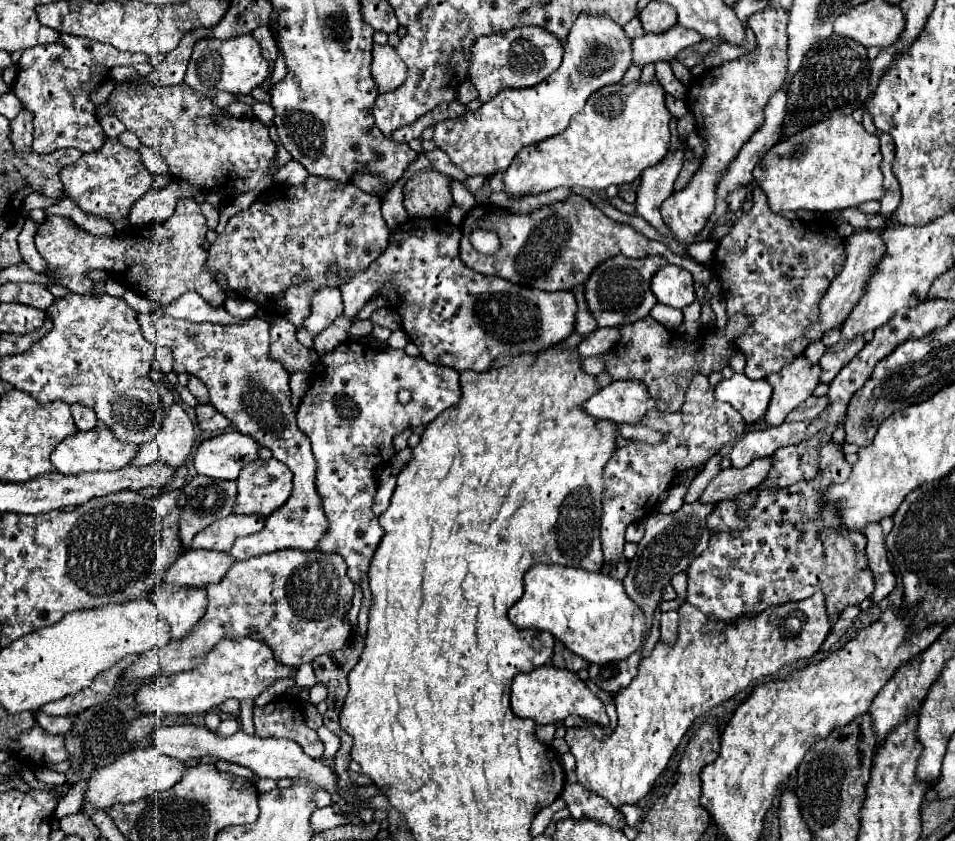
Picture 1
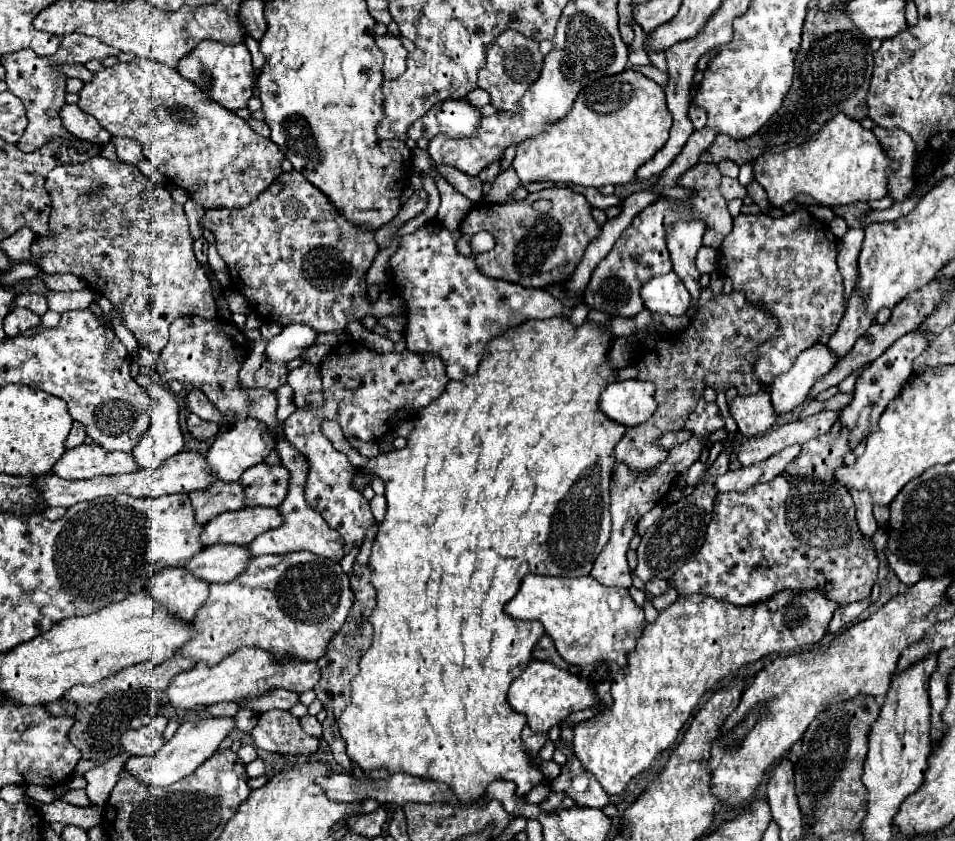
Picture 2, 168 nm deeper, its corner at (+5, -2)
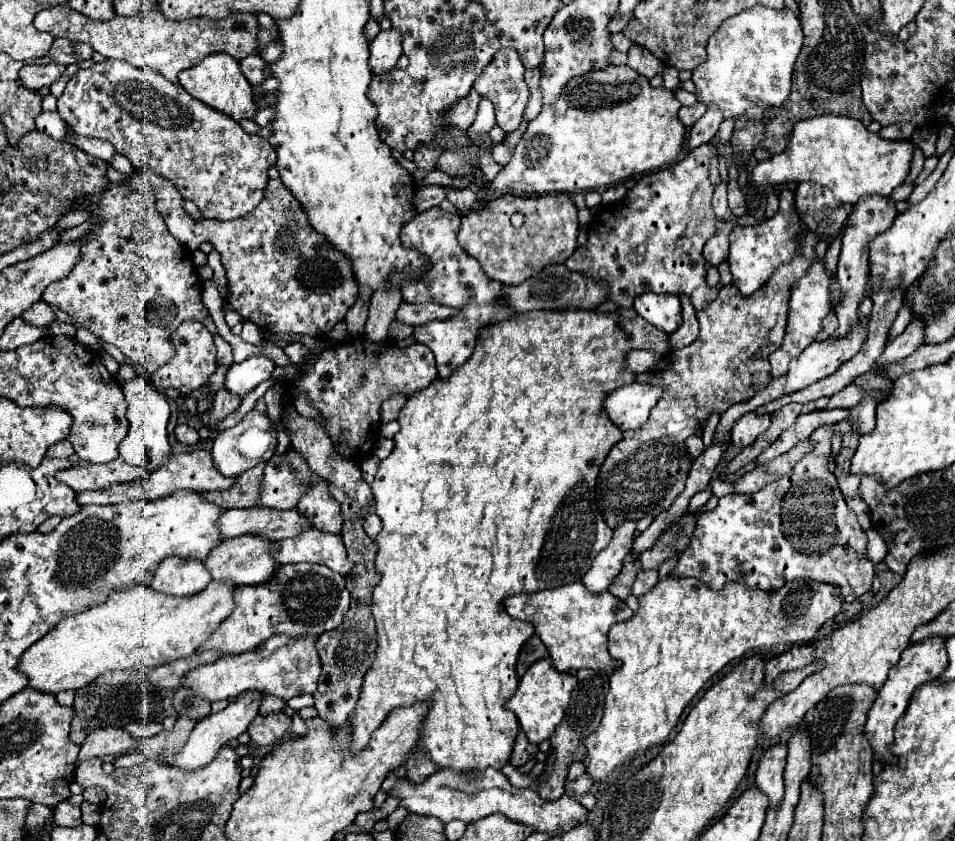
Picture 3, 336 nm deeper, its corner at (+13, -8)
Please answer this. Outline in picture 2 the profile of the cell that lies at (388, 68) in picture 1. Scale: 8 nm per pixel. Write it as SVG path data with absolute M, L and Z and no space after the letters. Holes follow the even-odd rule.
M380 36L376 38L378 48L384 52L384 80L394 80L398 74L406 70L406 48L396 36Z

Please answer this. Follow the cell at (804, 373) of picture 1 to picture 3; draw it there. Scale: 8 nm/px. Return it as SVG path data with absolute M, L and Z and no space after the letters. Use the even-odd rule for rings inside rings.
M856 324L846 336L828 338L822 342L812 342L798 358L790 362L788 370L788 384L786 394L802 390L812 382L818 382L830 374L834 374L846 360L860 352L862 344L868 338L868 324L866 328Z

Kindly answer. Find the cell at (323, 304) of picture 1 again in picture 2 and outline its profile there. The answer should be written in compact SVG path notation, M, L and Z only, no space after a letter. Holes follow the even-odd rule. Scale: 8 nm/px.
M290 324L268 342L266 356L276 362L290 362L306 348L314 346L316 336L318 332L312 330L308 324Z

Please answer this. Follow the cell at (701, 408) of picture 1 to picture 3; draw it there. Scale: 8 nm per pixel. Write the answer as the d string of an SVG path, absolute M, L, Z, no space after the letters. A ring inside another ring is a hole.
M626 522L626 524L622 524L622 528L614 530L614 536L612 536L610 544L606 546L606 550L602 550L596 556L592 568L582 578L584 586L590 592L598 594L598 592L608 590L612 580L618 576L618 572L622 570L622 562L624 562L626 554L630 552L634 530L636 530L634 522Z

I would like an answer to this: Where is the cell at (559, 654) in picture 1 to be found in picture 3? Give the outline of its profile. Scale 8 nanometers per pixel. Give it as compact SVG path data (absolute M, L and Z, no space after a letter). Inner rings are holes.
M532 636L530 640L526 640L524 646L522 646L522 650L520 650L518 664L516 664L518 676L522 678L522 676L524 676L524 670L526 670L528 666L532 666L536 660L544 658L544 656L548 656L548 650L546 650L546 646L542 644L542 640L540 640L538 636Z

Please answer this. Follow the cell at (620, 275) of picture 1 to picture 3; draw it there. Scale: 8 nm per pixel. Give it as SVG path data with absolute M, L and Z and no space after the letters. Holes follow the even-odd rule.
M702 144L694 148L684 160L640 178L640 182L626 194L624 200L608 206L598 206L598 212L594 212L590 222L588 242L578 248L564 264L584 276L604 280L610 292L608 298L614 300L618 308L632 308L636 296L652 290L676 296L684 294L690 298L696 312L704 310L718 296L718 288L708 286L706 282L706 260L702 256L702 248L718 224L718 218L710 206L714 186L708 180L708 168L712 158L714 144Z

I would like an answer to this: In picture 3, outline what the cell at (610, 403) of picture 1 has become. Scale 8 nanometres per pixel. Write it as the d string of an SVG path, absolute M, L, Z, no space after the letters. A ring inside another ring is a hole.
M632 382L614 390L606 400L604 408L610 420L624 432L636 430L646 424L650 410L662 398L662 388L654 384Z

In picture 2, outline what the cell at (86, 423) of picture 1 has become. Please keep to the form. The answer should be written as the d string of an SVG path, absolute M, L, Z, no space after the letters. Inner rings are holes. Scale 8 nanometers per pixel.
M74 422L72 430L70 430L68 438L66 438L66 448L74 448L74 446L82 444L84 438L86 438L86 428L82 426L82 422Z

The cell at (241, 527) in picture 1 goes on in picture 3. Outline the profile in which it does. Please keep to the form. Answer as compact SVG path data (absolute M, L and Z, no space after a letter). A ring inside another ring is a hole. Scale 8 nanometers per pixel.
M262 506L234 508L226 510L218 520L224 538L234 538L242 534L256 534L270 540L294 538L312 524L304 514L294 510L270 510Z

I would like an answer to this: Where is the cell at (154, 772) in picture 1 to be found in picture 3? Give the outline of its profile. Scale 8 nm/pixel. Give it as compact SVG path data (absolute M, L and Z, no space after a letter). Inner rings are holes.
M258 690L242 692L242 696L238 696L236 700L232 700L224 710L220 710L220 712L216 712L216 714L210 714L210 716L206 716L204 720L200 720L200 722L194 726L194 730L192 730L186 746L174 756L172 766L178 766L178 768L190 772L190 770L196 770L196 768L202 768L202 766L210 764L210 762L216 758L218 750L220 750L224 744L228 744L230 740L238 738L242 732L248 730L250 722L258 716L260 702L262 702L262 692L258 692Z

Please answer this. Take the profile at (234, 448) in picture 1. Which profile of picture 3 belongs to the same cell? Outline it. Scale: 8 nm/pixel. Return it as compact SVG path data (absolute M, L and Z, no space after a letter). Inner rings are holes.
M250 410L236 426L222 430L212 446L212 456L214 456L214 466L224 474L224 476L238 476L250 468L254 468L260 462L268 462L274 456L274 450L278 446L276 438L276 426L268 418L268 414Z

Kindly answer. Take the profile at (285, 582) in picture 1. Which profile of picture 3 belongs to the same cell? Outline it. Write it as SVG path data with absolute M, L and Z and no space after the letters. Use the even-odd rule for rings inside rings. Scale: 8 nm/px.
M284 564L284 566L278 566L274 578L266 584L238 586L234 600L236 600L234 612L226 618L226 622L220 624L220 628L200 648L220 650L224 654L242 654L242 652L254 650L258 644L262 644L266 638L270 638L274 634L290 634L290 636L314 634L314 636L320 636L326 630L334 630L342 622L342 616L350 606L350 592L346 590L346 578L332 572L328 566Z

